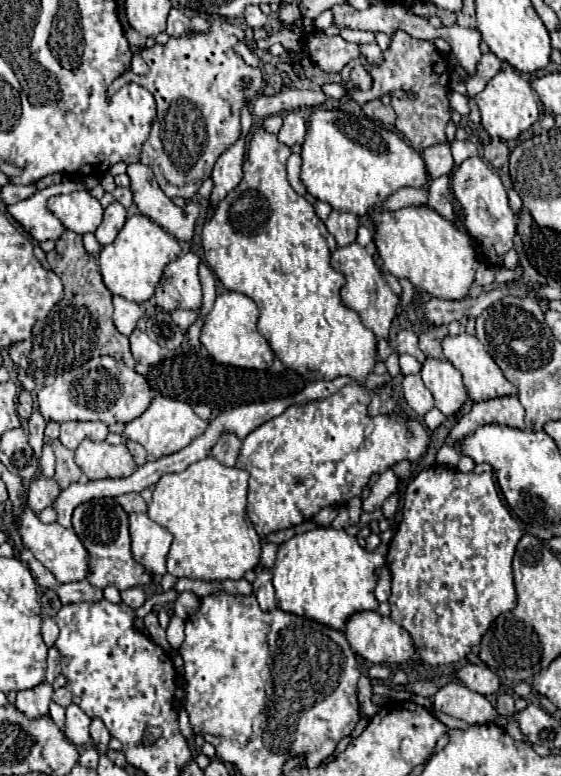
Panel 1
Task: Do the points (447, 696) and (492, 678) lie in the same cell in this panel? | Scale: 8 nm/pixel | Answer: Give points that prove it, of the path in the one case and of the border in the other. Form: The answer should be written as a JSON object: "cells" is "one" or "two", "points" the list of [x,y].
{"cells":"two","points":[[457,680],[460,680],[466,687],[473,689],[476,693],[481,693],[490,698]]}

